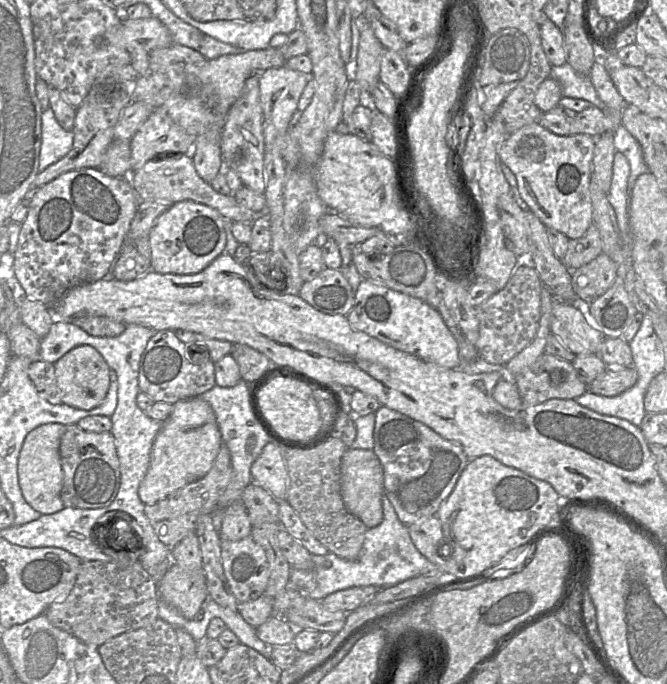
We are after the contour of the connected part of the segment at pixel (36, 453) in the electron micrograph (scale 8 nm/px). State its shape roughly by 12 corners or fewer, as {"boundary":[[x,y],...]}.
{"boundary":[[49,423],[25,438],[18,479],[41,515],[65,508],[60,440]]}

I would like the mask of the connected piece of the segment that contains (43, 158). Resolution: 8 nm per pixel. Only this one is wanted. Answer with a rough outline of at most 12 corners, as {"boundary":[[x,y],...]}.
{"boundary":[[51,107],[41,117],[38,171],[72,149],[74,134],[63,129]]}

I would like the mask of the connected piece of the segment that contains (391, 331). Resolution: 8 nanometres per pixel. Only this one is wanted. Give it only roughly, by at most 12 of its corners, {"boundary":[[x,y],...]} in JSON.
{"boundary":[[367,279],[353,329],[447,369],[462,361],[436,309]]}

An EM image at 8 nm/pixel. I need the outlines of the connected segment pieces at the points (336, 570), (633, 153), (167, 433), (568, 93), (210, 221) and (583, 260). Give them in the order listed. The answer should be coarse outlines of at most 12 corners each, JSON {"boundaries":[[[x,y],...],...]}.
{"boundaries":[[[385,493],[383,520],[356,560],[312,555],[289,589],[319,601],[347,588],[390,587],[424,573]],[[620,124],[613,134],[613,145],[628,160],[629,198],[639,175],[648,172],[638,141]],[[208,402],[175,403],[138,490],[154,505],[204,477],[222,446]],[[569,64],[551,66],[563,97],[578,98],[606,114],[590,77]],[[191,200],[148,235],[150,269],[195,274],[224,252],[226,222]],[[591,223],[569,239],[562,263],[571,272],[602,253]]]}

